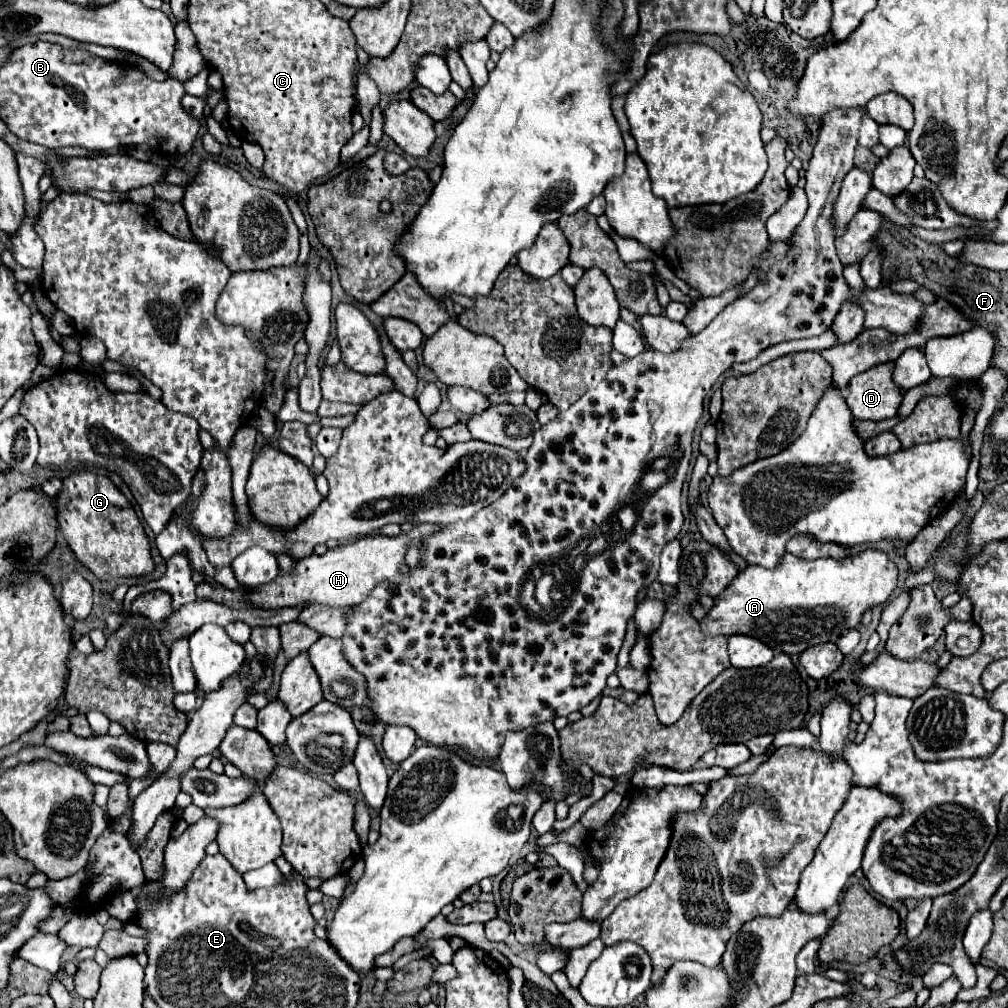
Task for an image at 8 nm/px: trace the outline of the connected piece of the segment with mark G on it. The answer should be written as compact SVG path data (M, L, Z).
M77 472L63 480L63 490L57 496L61 532L77 560L87 566L101 582L115 578L145 578L153 574L149 538L131 506L119 488L103 474Z

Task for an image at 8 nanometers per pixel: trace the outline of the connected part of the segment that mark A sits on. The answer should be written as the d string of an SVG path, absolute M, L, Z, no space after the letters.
M867 548L855 556L851 554L843 558L843 562L831 556L819 560L801 560L791 554L785 554L783 564L779 564L775 570L747 566L741 574L737 574L737 578L727 586L727 590L715 598L715 608L709 610L705 620L701 620L701 628L707 636L747 634L759 638L763 644L771 648L777 646L777 652L789 656L801 654L803 650L807 650L809 640L811 646L821 642L835 642L847 630L857 628L865 610L887 602L891 592L897 588L897 576L899 570L895 562L877 548Z

